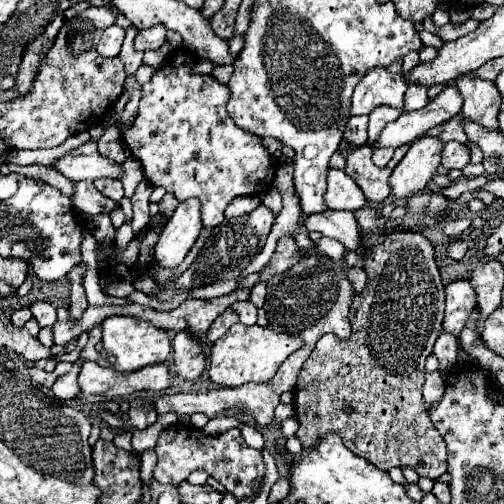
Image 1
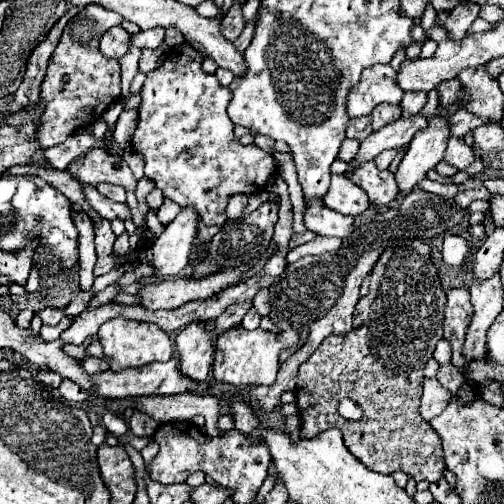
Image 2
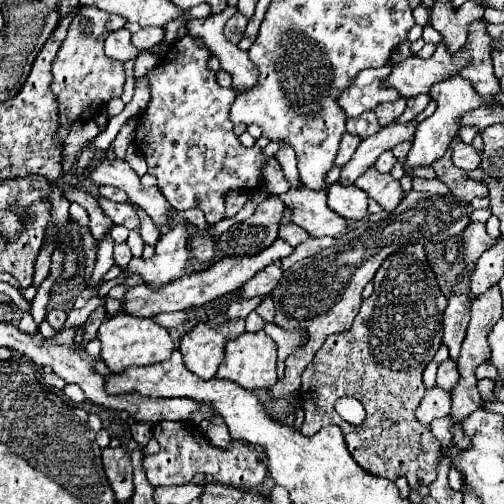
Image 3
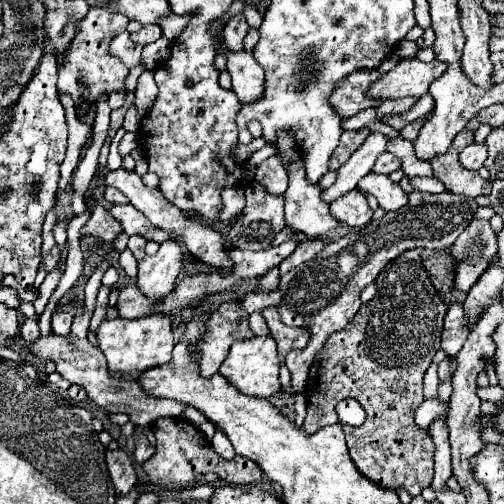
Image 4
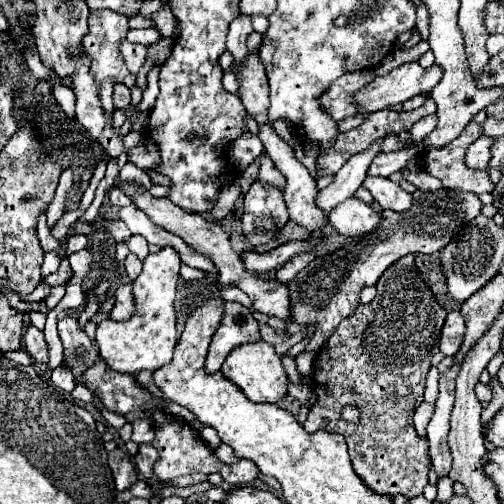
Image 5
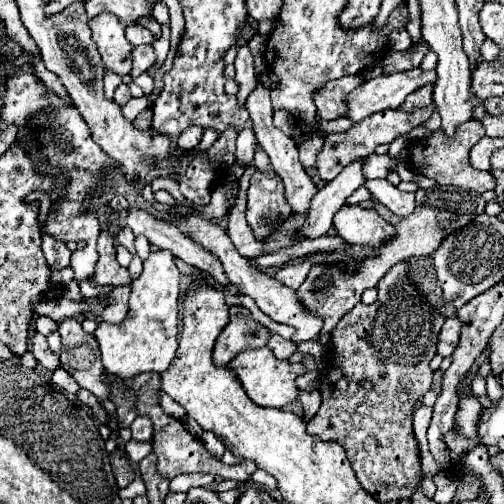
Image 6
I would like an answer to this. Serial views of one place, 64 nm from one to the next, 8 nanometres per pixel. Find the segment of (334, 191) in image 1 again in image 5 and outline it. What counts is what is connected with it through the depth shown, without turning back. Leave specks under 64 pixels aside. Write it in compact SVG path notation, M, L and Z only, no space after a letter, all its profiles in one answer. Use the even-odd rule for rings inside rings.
M348 198L330 212L330 224L346 238L358 238L374 232L380 224L380 214L358 198Z

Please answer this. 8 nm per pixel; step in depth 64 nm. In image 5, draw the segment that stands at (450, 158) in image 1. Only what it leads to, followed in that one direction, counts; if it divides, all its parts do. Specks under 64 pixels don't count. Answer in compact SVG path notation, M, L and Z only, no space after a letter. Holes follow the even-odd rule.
M480 136L466 152L466 166L474 170L486 170L490 162L490 148L494 144L494 138Z

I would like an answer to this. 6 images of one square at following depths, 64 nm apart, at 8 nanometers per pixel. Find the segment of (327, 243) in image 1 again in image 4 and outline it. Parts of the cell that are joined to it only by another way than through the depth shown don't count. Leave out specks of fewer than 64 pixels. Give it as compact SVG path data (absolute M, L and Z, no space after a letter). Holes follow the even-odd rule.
M310 240L310 242L300 242L300 246L294 250L292 256L288 256L278 268L280 268L280 276L284 276L284 272L290 272L292 268L296 268L302 262L312 260L320 250L324 248L322 240Z

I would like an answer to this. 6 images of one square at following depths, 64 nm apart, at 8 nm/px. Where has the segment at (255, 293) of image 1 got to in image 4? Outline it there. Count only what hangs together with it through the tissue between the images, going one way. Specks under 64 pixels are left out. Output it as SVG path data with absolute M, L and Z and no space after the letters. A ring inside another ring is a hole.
M266 308L264 312L262 312L262 316L266 318L266 322L268 322L268 328L270 328L270 332L272 332L272 338L276 340L276 344L278 344L278 356L280 356L280 360L282 360L282 364L284 364L284 360L286 360L286 354L292 350L292 348L298 348L298 344L302 342L302 346L306 346L308 344L308 330L300 330L300 328L290 328L290 326L286 326L282 320L280 320L280 314L278 314L278 310L276 308Z

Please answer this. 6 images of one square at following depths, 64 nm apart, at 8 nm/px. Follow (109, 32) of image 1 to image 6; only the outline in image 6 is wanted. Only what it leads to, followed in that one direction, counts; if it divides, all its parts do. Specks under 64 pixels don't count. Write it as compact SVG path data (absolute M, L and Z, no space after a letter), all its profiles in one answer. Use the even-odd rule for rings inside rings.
M136 46L132 50L132 60L134 60L134 68L130 72L132 78L140 76L142 72L146 72L154 62L156 62L156 54L152 46Z

